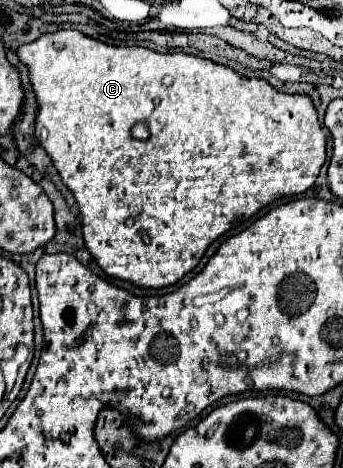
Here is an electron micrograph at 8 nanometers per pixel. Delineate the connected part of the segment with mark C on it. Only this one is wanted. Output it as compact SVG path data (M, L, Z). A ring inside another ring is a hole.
M73 29L57 31L41 35L39 39L21 45L17 51L19 61L29 69L29 83L37 99L37 115L35 115L35 139L53 159L55 169L59 171L63 183L73 191L83 223L83 239L85 247L99 263L99 267L117 279L131 281L141 287L161 289L177 283L185 273L189 273L203 257L207 247L227 233L237 219L249 219L259 209L269 205L271 201L285 195L299 195L307 191L317 175L321 165L325 163L325 135L317 121L317 111L307 95L287 95L273 89L263 79L243 79L233 69L225 65L217 65L209 59L201 59L195 55L173 53L161 55L145 47L113 47L103 41L97 41L89 35L83 35ZM143 121L149 129L149 139L135 139L131 129Z

